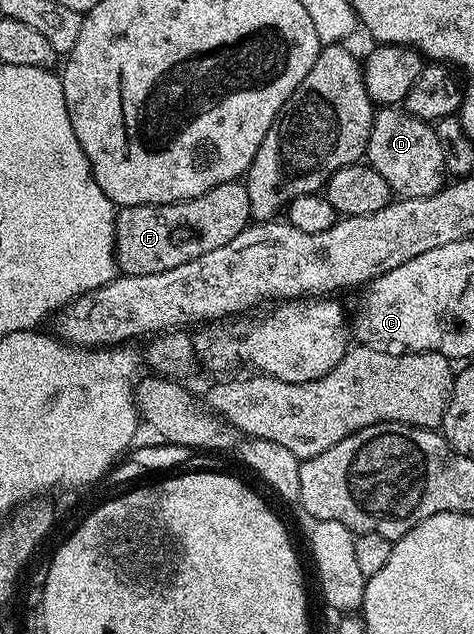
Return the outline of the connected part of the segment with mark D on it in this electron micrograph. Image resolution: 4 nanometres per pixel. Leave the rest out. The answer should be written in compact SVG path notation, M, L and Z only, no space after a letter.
M382 108L375 113L364 158L372 169L388 180L391 191L399 199L420 196L431 198L442 189L448 178L444 150L435 127L402 108Z

